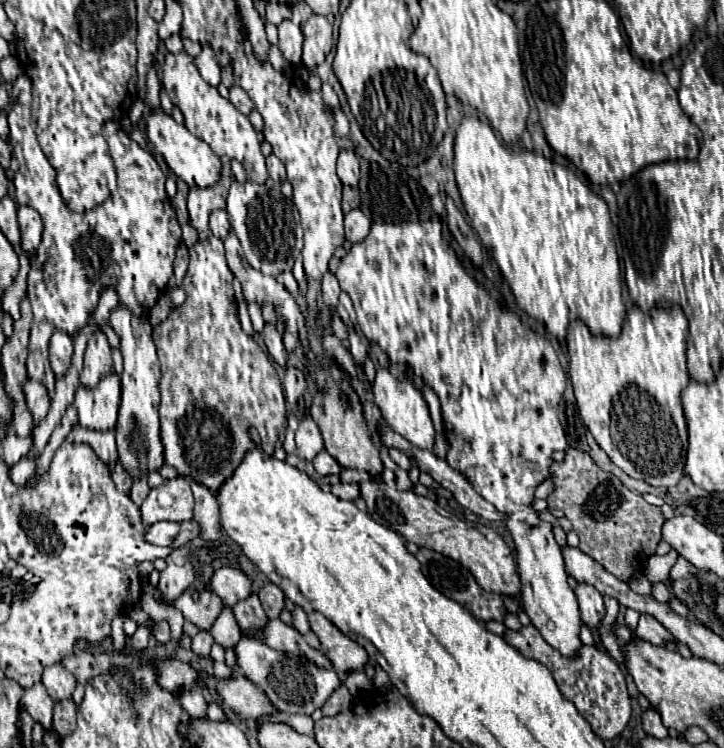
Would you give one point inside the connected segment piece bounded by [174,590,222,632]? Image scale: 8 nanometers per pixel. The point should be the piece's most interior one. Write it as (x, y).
(203, 612)

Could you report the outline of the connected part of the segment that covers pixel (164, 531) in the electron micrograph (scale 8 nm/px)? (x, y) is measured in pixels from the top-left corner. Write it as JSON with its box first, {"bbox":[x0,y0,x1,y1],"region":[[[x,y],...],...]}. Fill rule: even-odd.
{"bbox":[146,522,180,546],"region":[[[156,522],[146,530],[146,542],[154,546],[170,546],[180,530],[178,522]]]}

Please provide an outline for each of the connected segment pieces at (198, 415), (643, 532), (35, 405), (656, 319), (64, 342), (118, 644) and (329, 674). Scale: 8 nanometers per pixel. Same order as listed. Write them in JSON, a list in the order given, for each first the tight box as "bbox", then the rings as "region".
[{"bbox":[154,236,284,492],"region":[[[210,236],[204,242],[196,242],[188,248],[190,264],[182,282],[186,292],[186,302],[172,308],[168,318],[154,328],[154,344],[158,350],[162,380],[160,380],[160,428],[164,444],[164,460],[174,466],[182,476],[208,486],[212,492],[234,472],[234,468],[244,458],[246,450],[252,446],[248,438],[248,428],[254,426],[260,432],[262,448],[266,454],[274,452],[274,442],[278,440],[278,430],[284,426],[284,390],[278,374],[266,356],[266,352],[254,342],[252,336],[244,334],[238,320],[236,300],[232,292],[232,280],[224,258],[224,244],[220,238]]]},{"bbox":[546,448,664,582],"region":[[[566,448],[566,458],[550,466],[550,480],[554,484],[552,494],[546,498],[550,510],[560,510],[572,522],[574,532],[580,538],[578,548],[592,556],[618,580],[628,582],[635,573],[646,568],[646,558],[656,552],[662,539],[664,524],[662,510],[648,504],[640,494],[630,492],[622,482],[598,468],[586,452]]]},{"bbox":[22,378,52,422],"region":[[[28,378],[22,384],[22,390],[26,394],[26,406],[28,406],[34,422],[40,422],[42,418],[46,418],[46,414],[50,410],[50,402],[52,402],[50,396],[46,394],[46,388],[40,382]]]},{"bbox":[570,306,690,488],"region":[[[672,306],[670,310],[652,310],[650,316],[642,314],[636,308],[630,308],[630,316],[626,316],[626,324],[618,340],[592,336],[586,324],[580,320],[570,324],[570,380],[582,422],[618,468],[636,480],[644,480],[650,486],[670,488],[676,486],[684,476],[688,434],[680,394],[686,388],[686,382],[690,382],[686,370],[686,342],[688,320],[680,306]]]},{"bbox":[50,332,72,376],"region":[[[54,332],[50,340],[50,364],[56,376],[64,376],[72,362],[72,338],[66,332]]]},{"bbox":[112,616,126,654],"region":[[[116,616],[112,622],[112,642],[114,642],[114,654],[120,654],[126,646],[126,634],[122,630],[124,616]]]},{"bbox":[234,636,340,714],"region":[[[242,636],[240,642],[234,646],[234,652],[236,664],[240,666],[244,676],[250,678],[254,684],[258,684],[280,712],[312,714],[316,708],[322,708],[328,696],[340,686],[340,680],[334,670],[318,668],[316,664],[308,662],[302,656],[288,658],[284,652],[270,650],[270,646],[262,646],[262,642],[254,638]]]}]

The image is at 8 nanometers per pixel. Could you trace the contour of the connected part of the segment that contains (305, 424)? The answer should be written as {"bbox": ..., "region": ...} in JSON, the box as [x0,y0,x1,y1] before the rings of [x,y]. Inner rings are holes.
{"bbox":[296,416,324,460],"region":[[[306,416],[296,430],[296,446],[298,446],[296,450],[298,456],[304,460],[312,460],[324,448],[322,434],[310,416]]]}

